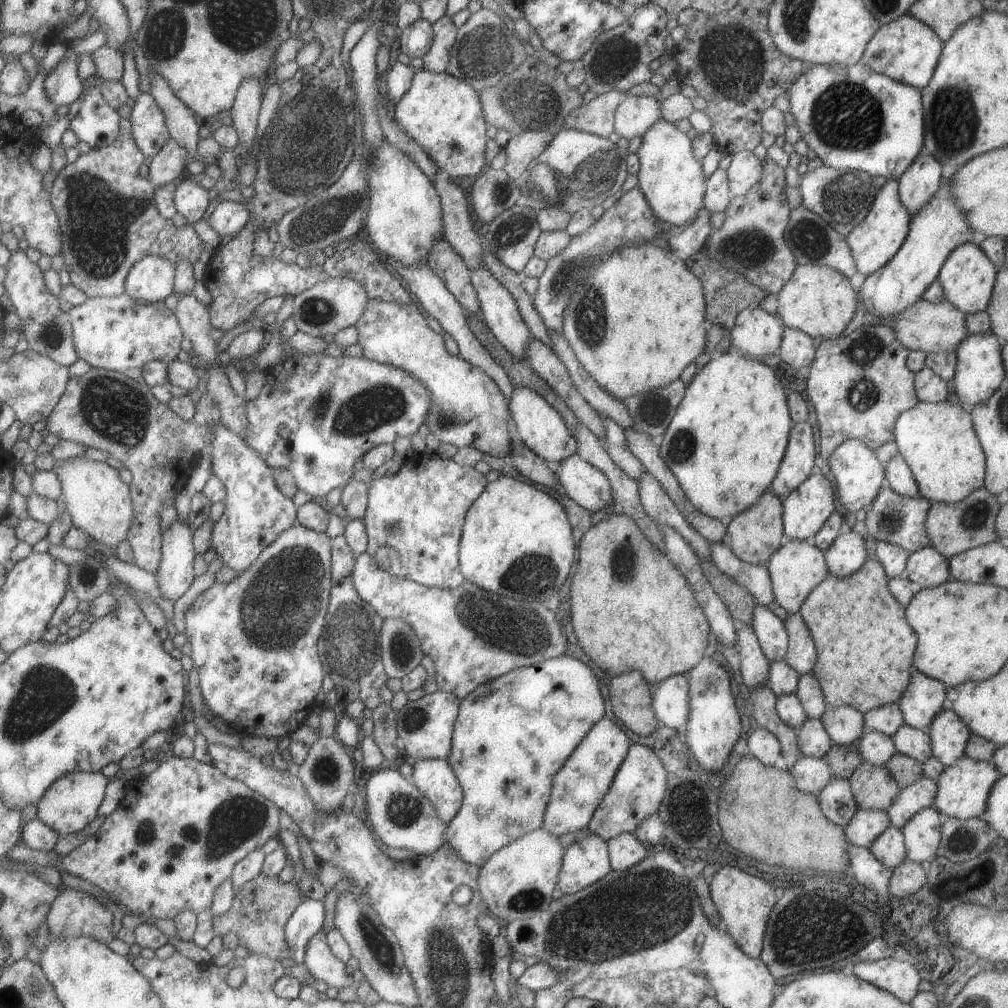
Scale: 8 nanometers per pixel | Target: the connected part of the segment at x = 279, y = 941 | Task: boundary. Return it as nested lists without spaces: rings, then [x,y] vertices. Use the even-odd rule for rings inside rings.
[[[261,872],[240,891],[236,891],[234,907],[226,915],[213,917],[213,932],[221,936],[235,932],[240,944],[247,947],[252,954],[264,954],[276,961],[290,958],[286,926],[304,899],[293,880],[283,883],[278,875],[270,877]]]

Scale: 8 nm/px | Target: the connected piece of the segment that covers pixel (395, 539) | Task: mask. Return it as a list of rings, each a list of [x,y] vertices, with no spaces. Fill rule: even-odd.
[[[413,453],[403,459],[396,474],[368,484],[368,502],[362,518],[368,540],[367,554],[381,569],[395,576],[428,587],[455,588],[465,579],[458,567],[458,544],[464,516],[487,483],[485,475],[475,471],[472,466],[457,464],[453,459],[441,458],[435,453]]]

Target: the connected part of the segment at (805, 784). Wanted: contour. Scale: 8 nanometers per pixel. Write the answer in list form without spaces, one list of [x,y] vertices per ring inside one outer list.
[[[800,755],[789,771],[795,779],[796,787],[804,793],[817,796],[833,778],[830,766],[824,759]]]

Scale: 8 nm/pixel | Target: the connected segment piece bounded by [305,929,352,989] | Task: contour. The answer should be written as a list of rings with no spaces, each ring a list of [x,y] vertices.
[[[322,929],[309,941],[305,965],[313,978],[321,979],[327,986],[340,989],[352,982],[351,976],[345,973],[345,963],[333,956],[327,946],[326,934]]]

